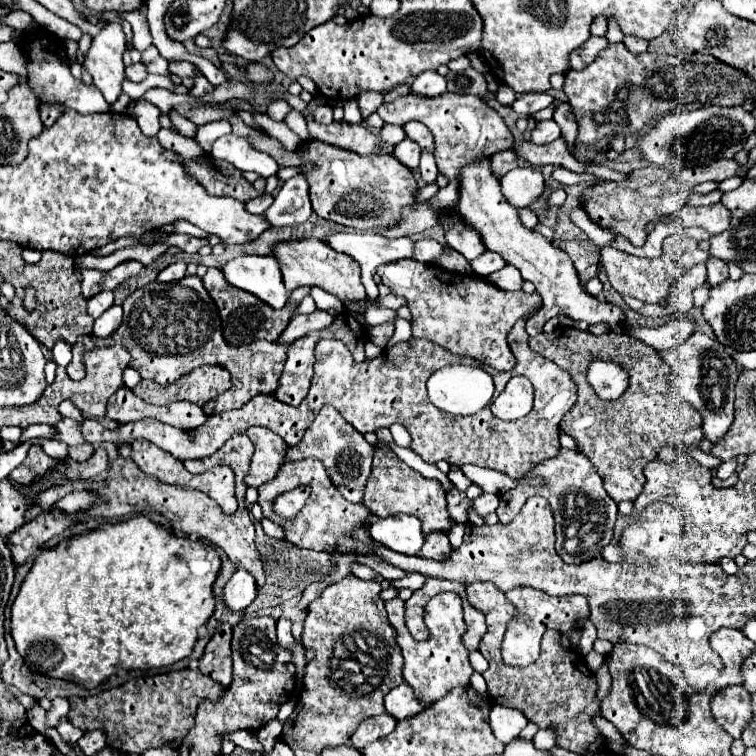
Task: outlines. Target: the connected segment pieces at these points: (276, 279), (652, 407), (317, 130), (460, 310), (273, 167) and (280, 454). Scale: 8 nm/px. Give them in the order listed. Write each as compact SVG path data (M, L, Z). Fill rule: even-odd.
M239 256L225 264L223 274L229 284L257 296L259 300L263 300L265 304L269 304L275 310L283 308L288 300L289 292L281 282L281 271L273 256Z
M557 326L553 332L541 332L533 338L529 338L529 346L531 350L535 350L537 354L541 354L543 358L555 362L557 366L565 368L571 372L573 382L579 388L579 398L575 402L575 406L563 416L559 428L563 434L569 434L575 438L579 452L585 454L591 464L597 468L597 474L603 478L605 490L609 492L609 496L615 502L623 502L623 500L635 500L645 484L645 476L643 476L643 468L647 462L655 460L657 452L665 446L677 446L683 440L683 434L689 428L701 426L701 414L697 410L691 408L691 404L685 404L685 400L681 400L681 396L677 396L677 388L673 388L673 380L669 380L671 376L671 368L661 360L661 356L649 348L647 344L643 344L641 340L629 336L629 334L617 334L617 332L607 332L601 336L593 336L589 332L577 330L577 328L569 328L569 326ZM595 358L603 358L603 360L611 360L619 366L623 366L629 372L629 390L615 402L601 402L595 396L594 390L591 390L589 382L585 380L585 372L587 372L587 364Z
M307 116L307 128L311 138L317 138L327 144L335 144L339 148L357 152L357 154L373 154L379 144L379 136L371 134L361 124L349 124L349 122L331 122L329 126L315 124L313 116Z
M397 260L379 266L377 274L393 294L407 298L413 314L413 338L427 338L453 354L475 358L495 370L513 368L515 360L507 346L507 332L519 318L541 308L541 296L537 296L537 292L505 292L481 276L449 274L435 264L427 266L415 260Z
M227 134L221 136L215 144L213 144L213 158L217 160L225 160L231 166L239 168L239 170L249 170L249 172L257 172L261 178L269 178L275 176L279 166L277 162L265 154L265 152L257 152L247 138L235 136L235 134Z
M253 426L245 430L249 440L255 446L255 454L249 464L249 472L243 478L245 486L255 486L259 488L267 480L275 478L277 470L281 468L287 452L287 444L281 440L281 436L275 436L267 428Z

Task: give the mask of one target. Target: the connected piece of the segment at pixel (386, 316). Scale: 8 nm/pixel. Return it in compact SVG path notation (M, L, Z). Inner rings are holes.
M371 306L365 312L365 318L367 318L369 326L377 326L377 324L383 324L383 322L395 322L397 312L389 310L389 308L383 308L383 306Z

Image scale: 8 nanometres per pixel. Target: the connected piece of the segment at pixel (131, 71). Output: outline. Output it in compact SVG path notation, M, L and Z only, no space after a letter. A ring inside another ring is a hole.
M141 62L127 66L127 78L129 78L131 82L141 82L141 80L145 80L145 78L147 78L145 66L143 66Z

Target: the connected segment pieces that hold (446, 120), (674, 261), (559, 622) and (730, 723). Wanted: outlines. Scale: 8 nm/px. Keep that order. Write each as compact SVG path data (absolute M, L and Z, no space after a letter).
M411 92L397 98L395 102L383 102L377 114L383 118L383 122L397 126L405 126L411 120L423 122L431 130L435 140L435 160L439 174L443 174L447 180L457 178L465 164L485 160L501 150L513 148L511 130L507 128L503 118L493 108L489 108L479 96L445 92L435 98L425 98Z
M675 234L675 236L669 236L665 242L663 242L663 254L655 260L649 260L649 258L637 258L637 256L631 256L631 254L625 254L621 250L615 250L611 246L605 246L601 250L601 258L599 262L603 264L605 272L607 272L607 278L611 282L611 286L617 290L617 292L627 292L631 296L635 296L637 300L641 302L647 302L647 304L665 304L667 302L667 296L669 296L669 288L689 270L693 268L695 264L699 262L705 262L709 258L707 252L703 252L697 244L697 240L689 238L689 236L681 236L681 234Z
M515 588L505 592L505 596L517 608L517 616L509 622L501 650L505 664L511 666L529 666L539 658L545 630L559 630L561 634L579 630L583 620L589 616L589 604L585 596L549 596L535 588Z
M733 684L717 690L711 700L711 714L729 736L741 738L745 724L751 720L751 696L743 684Z

